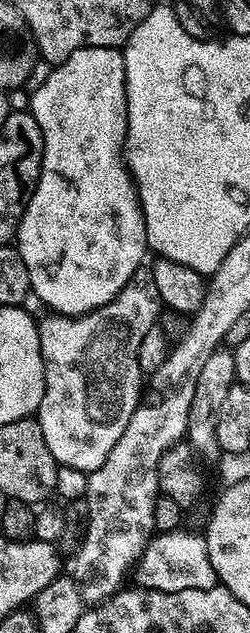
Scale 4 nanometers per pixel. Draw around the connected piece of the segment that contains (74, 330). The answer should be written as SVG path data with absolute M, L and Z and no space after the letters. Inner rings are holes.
M142 268L133 273L133 278L111 301L86 314L70 316L50 313L49 318L36 327L35 339L41 345L42 360L45 365L46 391L42 404L36 410L37 423L43 428L43 440L51 448L51 456L58 466L70 466L92 472L107 460L107 452L115 448L127 420L142 405L143 371L139 362L139 352L143 336L158 321L163 307L157 297L153 275Z

